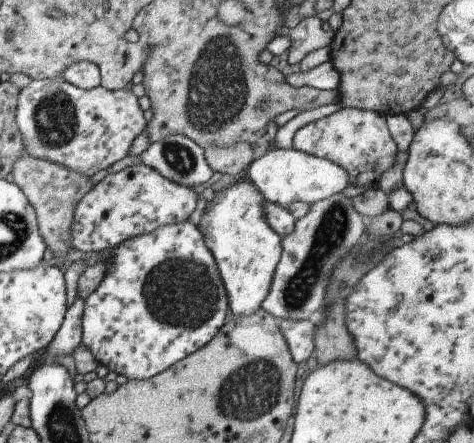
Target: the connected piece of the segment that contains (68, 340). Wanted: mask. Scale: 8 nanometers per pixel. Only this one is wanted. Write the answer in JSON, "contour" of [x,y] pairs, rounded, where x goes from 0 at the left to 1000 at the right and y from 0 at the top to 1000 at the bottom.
{"contour":[[[160,664],[156,679],[139,698],[127,740],[99,781],[99,806],[93,817],[116,813],[135,797],[150,799],[156,783],[171,770],[171,718],[177,688],[179,673]]]}

